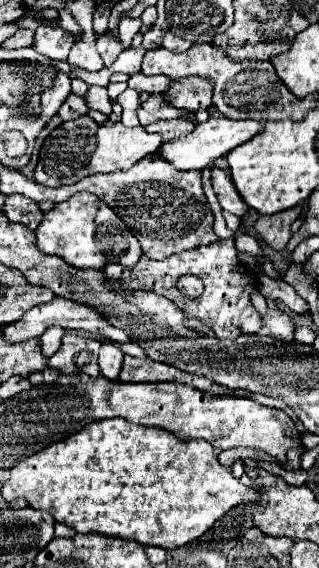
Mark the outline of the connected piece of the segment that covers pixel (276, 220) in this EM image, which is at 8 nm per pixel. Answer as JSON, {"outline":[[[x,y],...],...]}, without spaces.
{"outline":[[[297,205],[277,215],[261,215],[253,227],[271,249],[281,251],[291,239],[291,223],[299,217],[299,213],[301,213],[301,207]]]}

